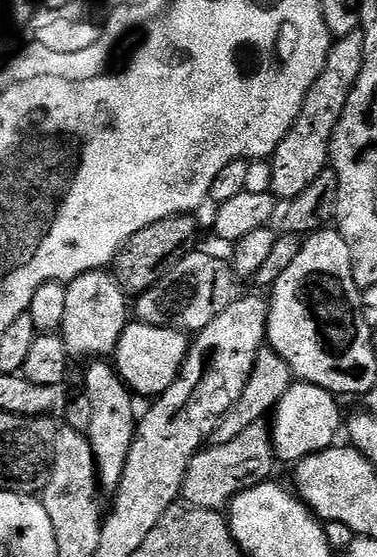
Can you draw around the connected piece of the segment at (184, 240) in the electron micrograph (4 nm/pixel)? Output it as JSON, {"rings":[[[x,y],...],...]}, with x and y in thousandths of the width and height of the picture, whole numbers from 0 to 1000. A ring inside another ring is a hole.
{"rings":[[[515,382],[462,384],[438,395],[416,395],[416,402],[395,402],[395,409],[374,409],[363,424],[353,424],[310,451],[300,472],[300,490],[310,510],[340,531],[379,528],[416,503],[427,503],[480,469],[491,458],[520,447],[517,433],[528,427],[528,399]]]}

